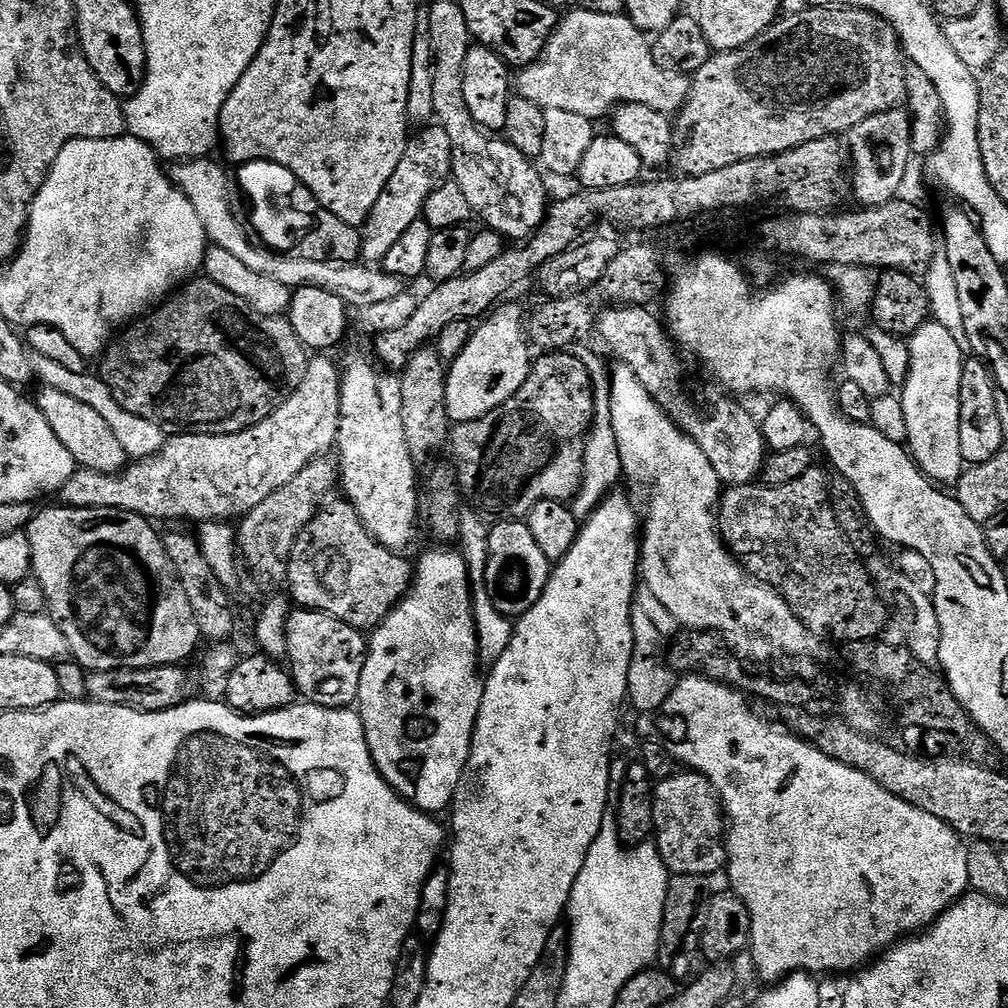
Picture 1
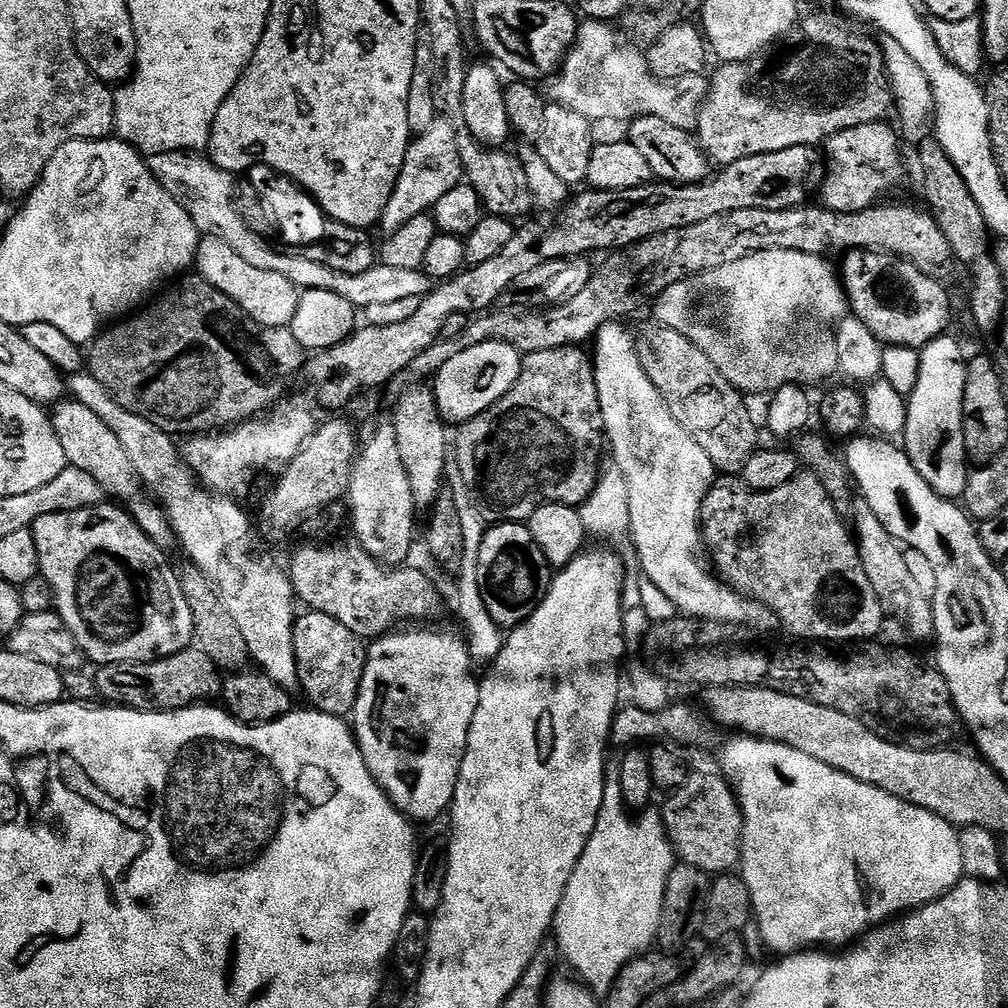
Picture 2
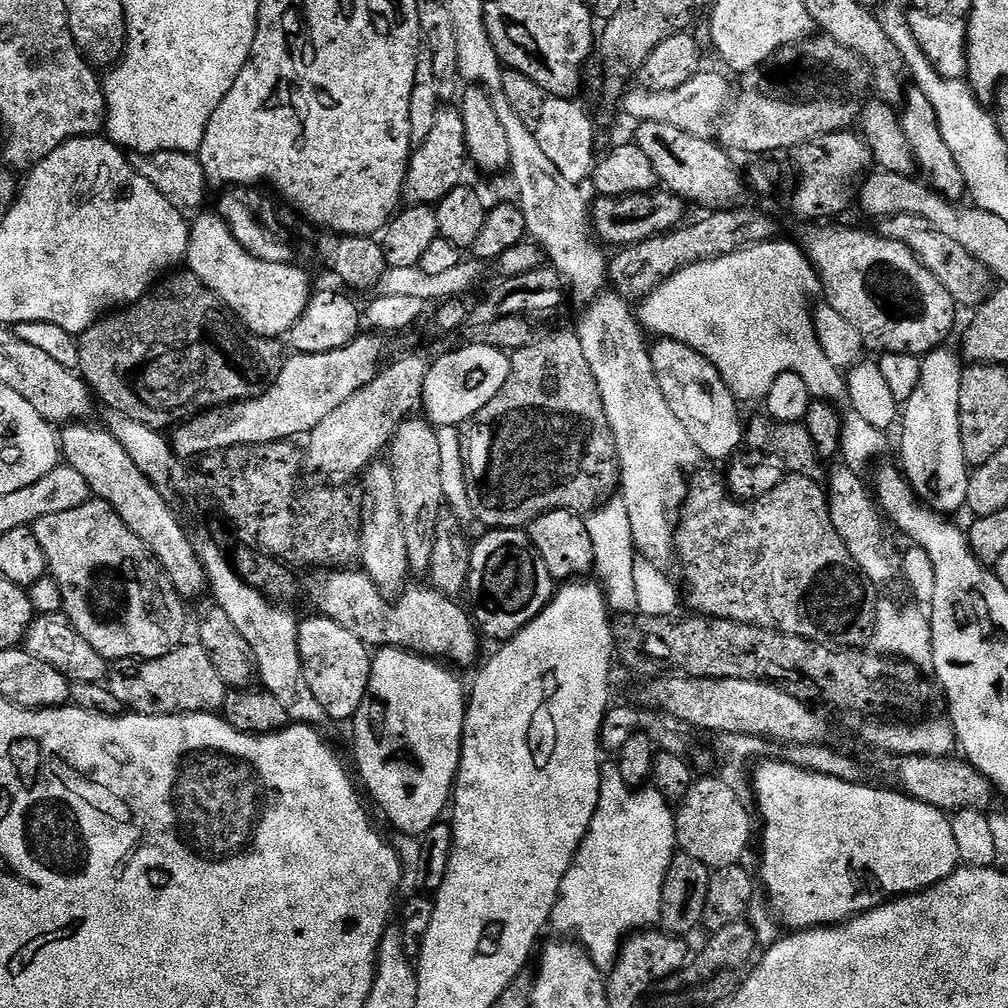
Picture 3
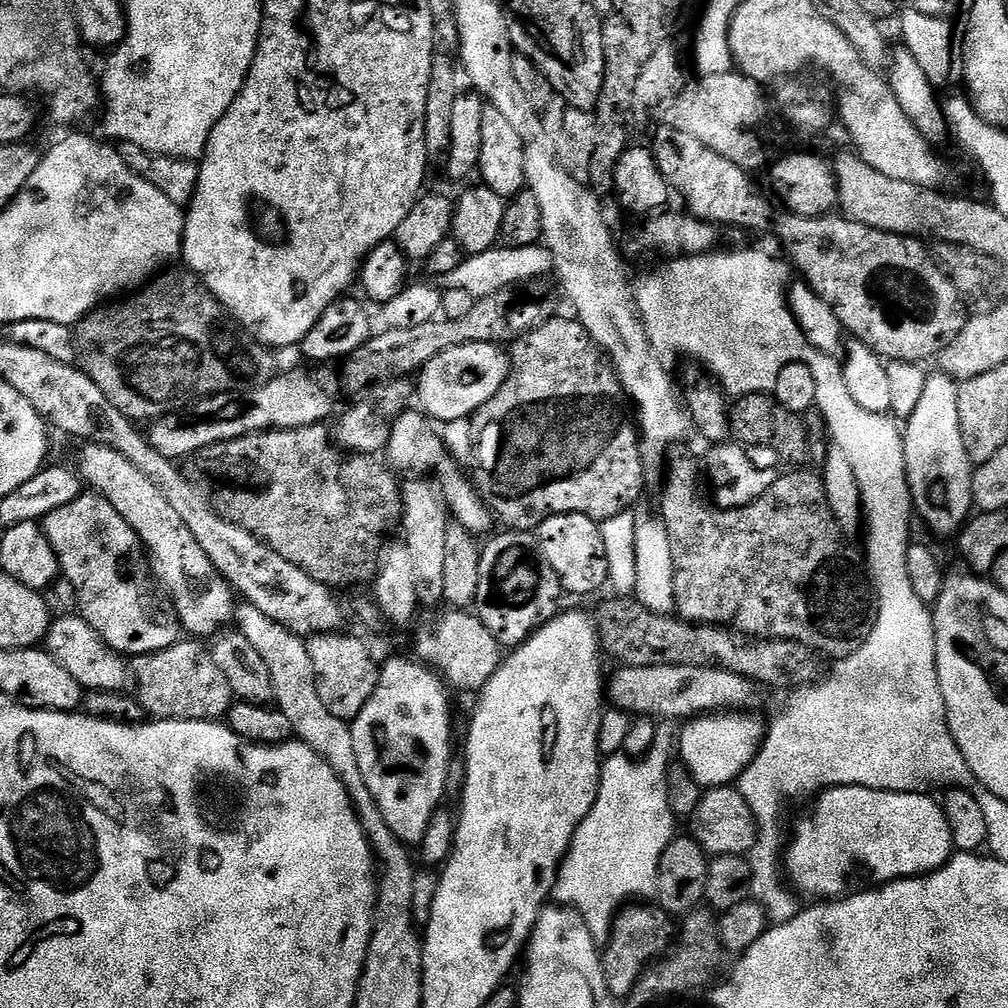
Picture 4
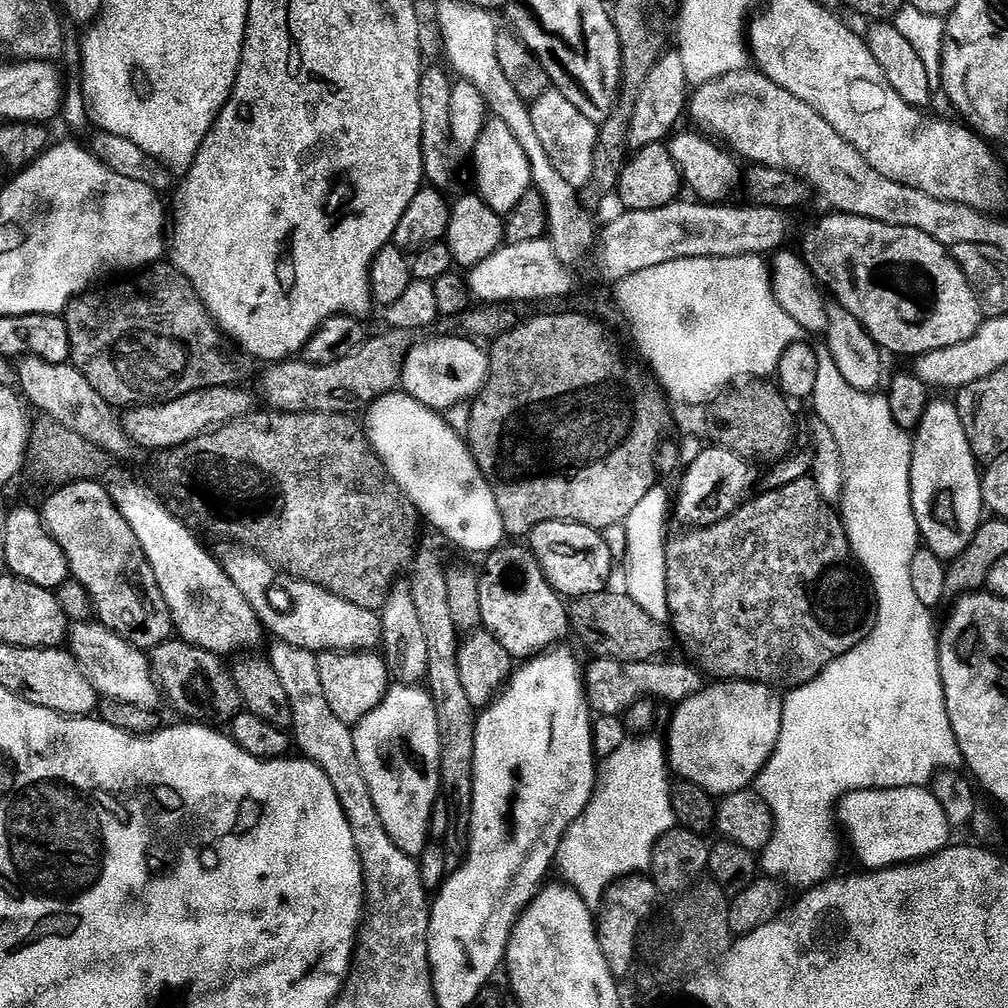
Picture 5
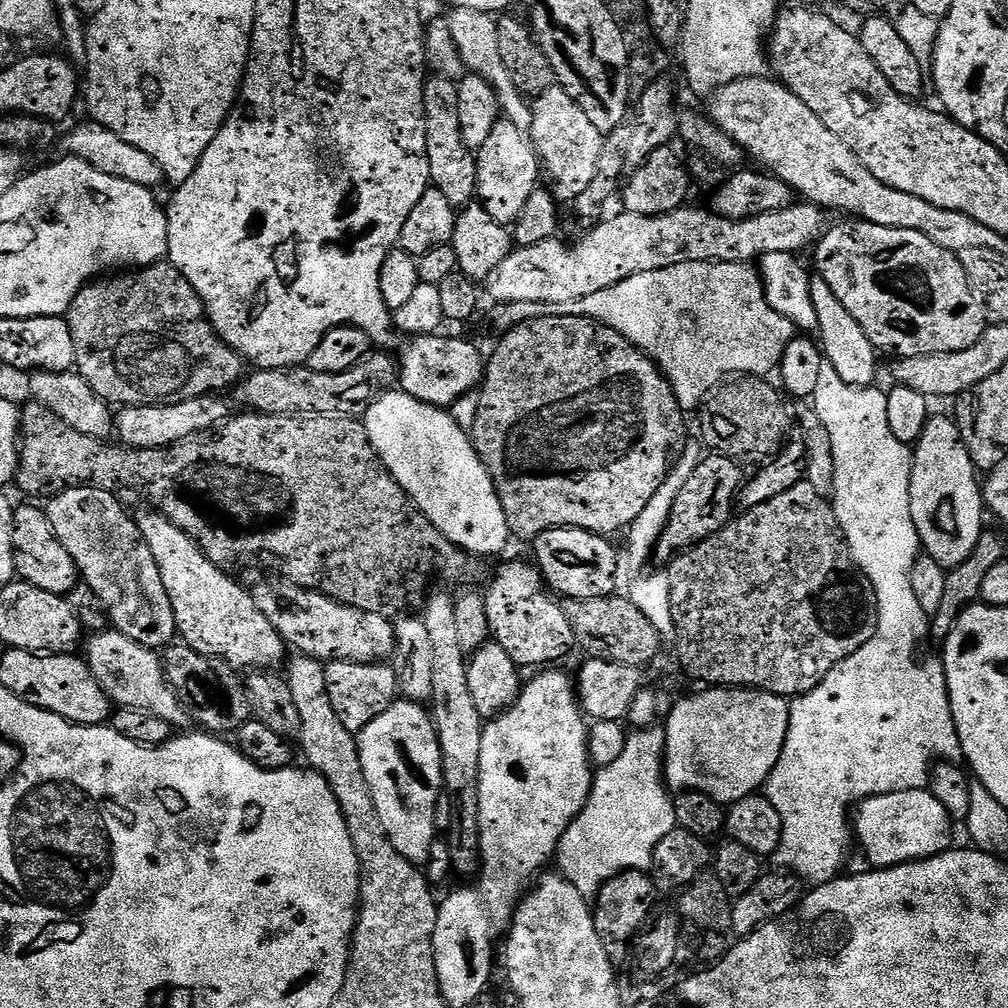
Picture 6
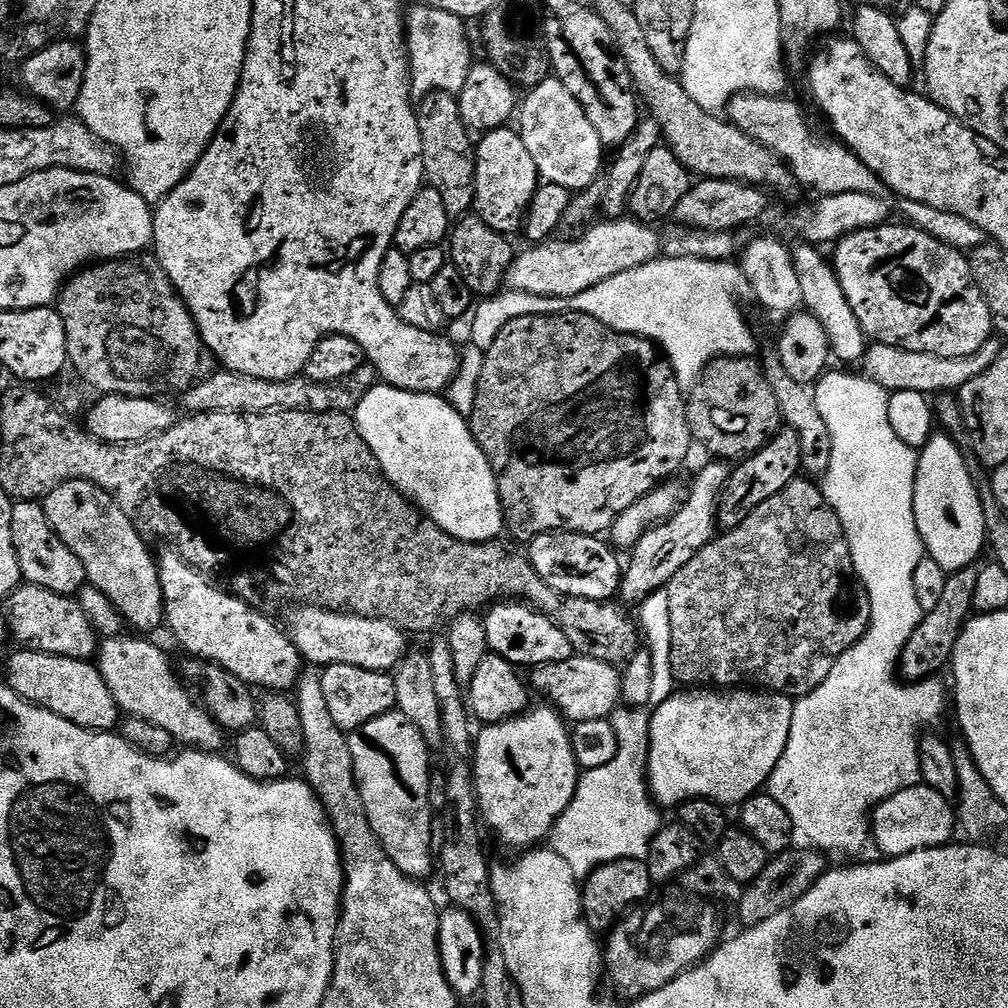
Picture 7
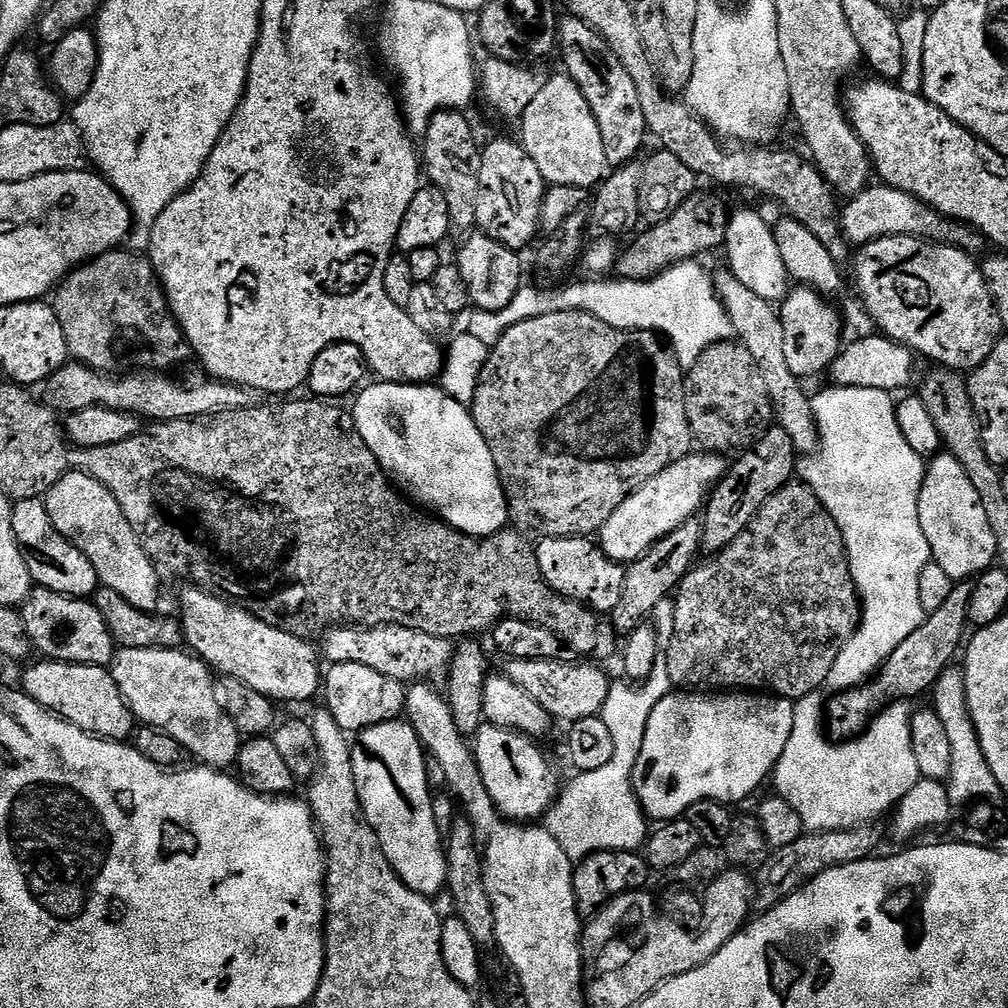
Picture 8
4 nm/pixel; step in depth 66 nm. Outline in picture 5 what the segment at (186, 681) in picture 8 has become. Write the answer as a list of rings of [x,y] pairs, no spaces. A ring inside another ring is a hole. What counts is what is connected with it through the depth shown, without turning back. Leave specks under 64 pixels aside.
[[[89,622],[72,624],[68,630],[67,651],[76,664],[86,674],[90,686],[94,686],[97,697],[117,700],[120,704],[129,704],[132,708],[152,708],[161,703],[162,697],[152,676],[149,657],[139,648],[128,644],[121,636],[115,636],[104,624]]]

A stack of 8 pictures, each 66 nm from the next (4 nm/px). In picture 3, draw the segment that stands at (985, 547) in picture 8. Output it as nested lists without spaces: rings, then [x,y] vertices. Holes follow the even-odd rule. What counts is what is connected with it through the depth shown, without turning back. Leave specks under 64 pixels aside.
[[[941,346],[923,357],[920,387],[908,399],[902,412],[904,433],[900,436],[899,463],[908,483],[927,507],[941,514],[952,514],[948,512],[963,509],[968,503],[970,469],[964,457],[960,433],[962,364],[958,356],[956,361],[955,354],[946,349]]]

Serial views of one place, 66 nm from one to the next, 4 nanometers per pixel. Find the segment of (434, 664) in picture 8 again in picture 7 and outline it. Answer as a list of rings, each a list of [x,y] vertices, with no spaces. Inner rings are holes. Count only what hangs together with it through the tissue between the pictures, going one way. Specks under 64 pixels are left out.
[[[304,602],[288,616],[286,631],[305,661],[319,666],[358,666],[362,670],[388,672],[409,651],[409,637],[403,628],[382,618],[355,616],[349,612],[332,612],[312,602]],[[408,639],[408,640],[407,640]]]

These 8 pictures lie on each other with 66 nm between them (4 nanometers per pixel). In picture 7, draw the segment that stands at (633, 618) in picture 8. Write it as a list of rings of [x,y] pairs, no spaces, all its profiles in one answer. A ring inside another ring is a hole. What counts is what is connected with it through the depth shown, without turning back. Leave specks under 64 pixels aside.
[[[724,462],[712,463],[716,464],[706,465],[693,478],[692,485],[688,488],[688,497],[685,500],[683,497],[682,503],[677,507],[676,511],[667,520],[659,521],[655,526],[644,532],[642,538],[631,548],[630,556],[632,556],[632,561],[629,564],[627,561],[623,565],[620,577],[620,591],[618,593],[619,599],[625,605],[634,604],[634,606],[640,606],[644,600],[650,598],[655,592],[660,589],[667,589],[669,582],[674,578],[674,574],[678,574],[678,570],[682,570],[682,566],[686,566],[686,562],[690,562],[690,558],[694,558],[694,554],[698,554],[698,550],[702,550],[717,535],[716,508],[720,504],[724,487],[728,485],[730,468]]]

